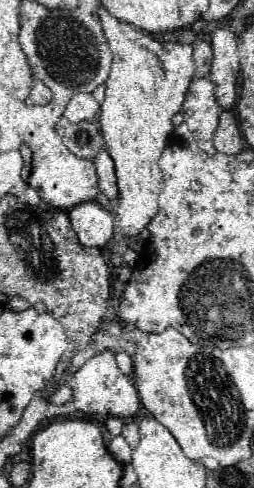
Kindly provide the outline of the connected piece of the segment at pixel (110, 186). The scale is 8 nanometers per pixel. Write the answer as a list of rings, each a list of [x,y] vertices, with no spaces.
[[[101,150],[101,154],[97,154],[97,158],[93,158],[97,174],[99,174],[99,190],[117,200],[117,182],[115,182],[115,168],[113,168],[113,160],[109,156],[107,150]]]

